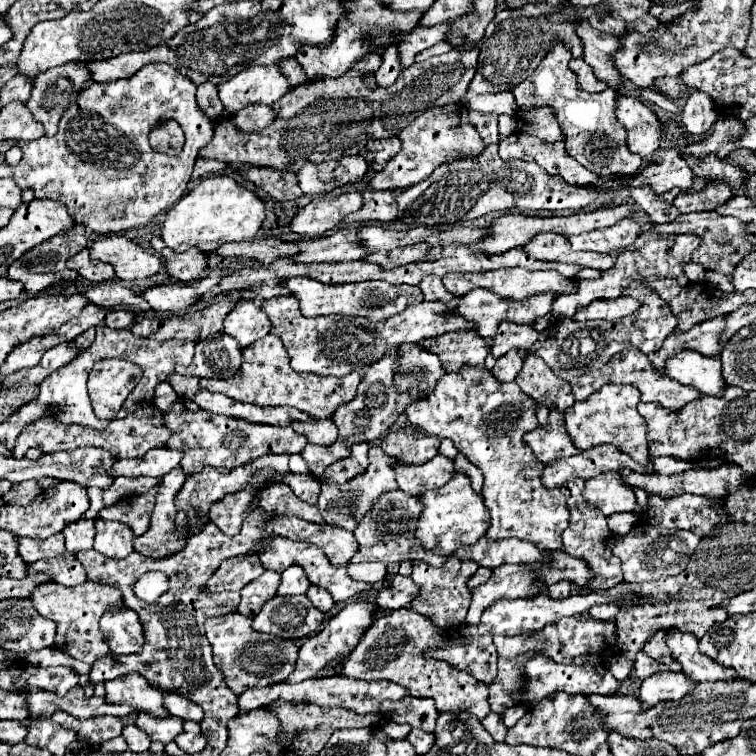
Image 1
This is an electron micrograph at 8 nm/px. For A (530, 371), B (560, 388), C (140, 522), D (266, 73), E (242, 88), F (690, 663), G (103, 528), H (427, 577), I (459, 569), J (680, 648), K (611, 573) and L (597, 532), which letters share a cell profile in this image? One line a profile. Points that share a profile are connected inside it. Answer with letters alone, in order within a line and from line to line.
A B
C
D E
F J
G
H I
K L

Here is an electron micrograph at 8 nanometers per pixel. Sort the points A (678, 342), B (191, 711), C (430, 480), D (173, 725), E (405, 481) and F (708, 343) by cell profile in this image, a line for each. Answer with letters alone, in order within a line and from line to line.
A F
B
C E
D

